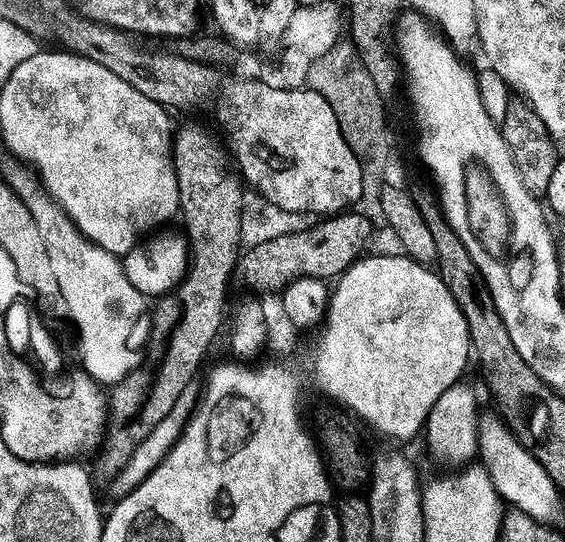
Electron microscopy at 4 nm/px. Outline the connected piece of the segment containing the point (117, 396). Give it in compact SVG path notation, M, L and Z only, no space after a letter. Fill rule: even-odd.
M192 123L189 127L184 127L181 131L175 132L172 141L172 164L176 170L176 180L178 181L178 197L180 198L180 209L178 212L179 218L184 218L184 229L183 234L186 236L188 250L190 252L190 262L187 267L187 271L184 274L184 278L181 279L175 287L172 288L170 293L159 296L158 302L160 303L156 307L156 312L152 315L152 332L148 335L148 351L152 354L152 359L156 362L156 376L152 379L152 384L148 387L148 395L128 395L127 386L116 385L111 388L110 394L108 395L108 426L105 430L104 437L102 440L102 446L99 448L98 454L95 456L96 459L96 471L94 467L94 475L97 480L105 479L105 481L111 481L119 475L123 467L132 460L132 454L138 449L138 445L142 441L146 441L146 437L154 429L154 425L158 425L158 421L162 421L170 413L170 409L174 409L174 405L178 401L178 397L182 397L184 391L189 390L192 378L196 375L196 370L200 367L200 362L208 355L208 350L212 347L212 342L216 339L216 334L220 331L220 322L225 322L226 309L224 313L224 293L228 289L228 278L234 275L234 270L237 268L238 252L242 247L241 233L240 233L240 222L241 222L241 208L242 201L240 201L240 183L238 180L233 179L228 167L224 164L224 157L226 158L225 148L203 127L200 123Z

